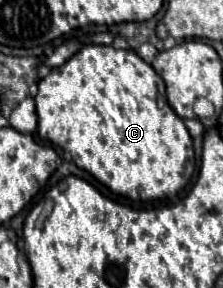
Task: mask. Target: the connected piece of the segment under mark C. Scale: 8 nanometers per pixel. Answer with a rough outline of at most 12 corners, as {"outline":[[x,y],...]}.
{"outline":[[133,50],[37,84],[37,134],[115,194],[181,192],[193,140]]}

